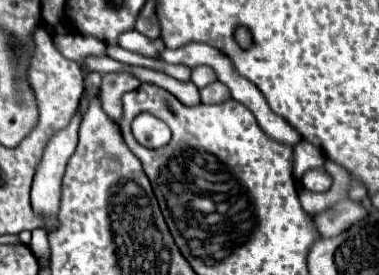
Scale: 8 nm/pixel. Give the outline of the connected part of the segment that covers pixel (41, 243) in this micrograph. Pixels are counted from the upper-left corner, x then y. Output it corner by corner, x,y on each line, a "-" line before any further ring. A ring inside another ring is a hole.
33,229
33,239
29,245
31,245
35,257
49,259
49,243
47,243
47,231
45,229

